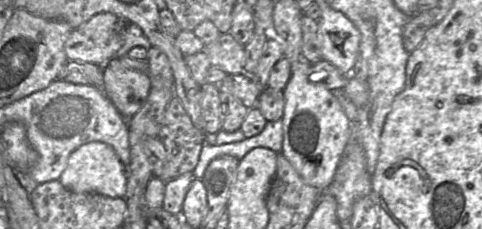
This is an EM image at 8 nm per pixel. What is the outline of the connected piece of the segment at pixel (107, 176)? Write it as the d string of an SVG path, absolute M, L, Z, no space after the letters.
M93 141L81 145L68 157L67 167L61 174L61 184L76 193L98 193L108 197L124 198L127 185L127 167L114 149L106 143Z

